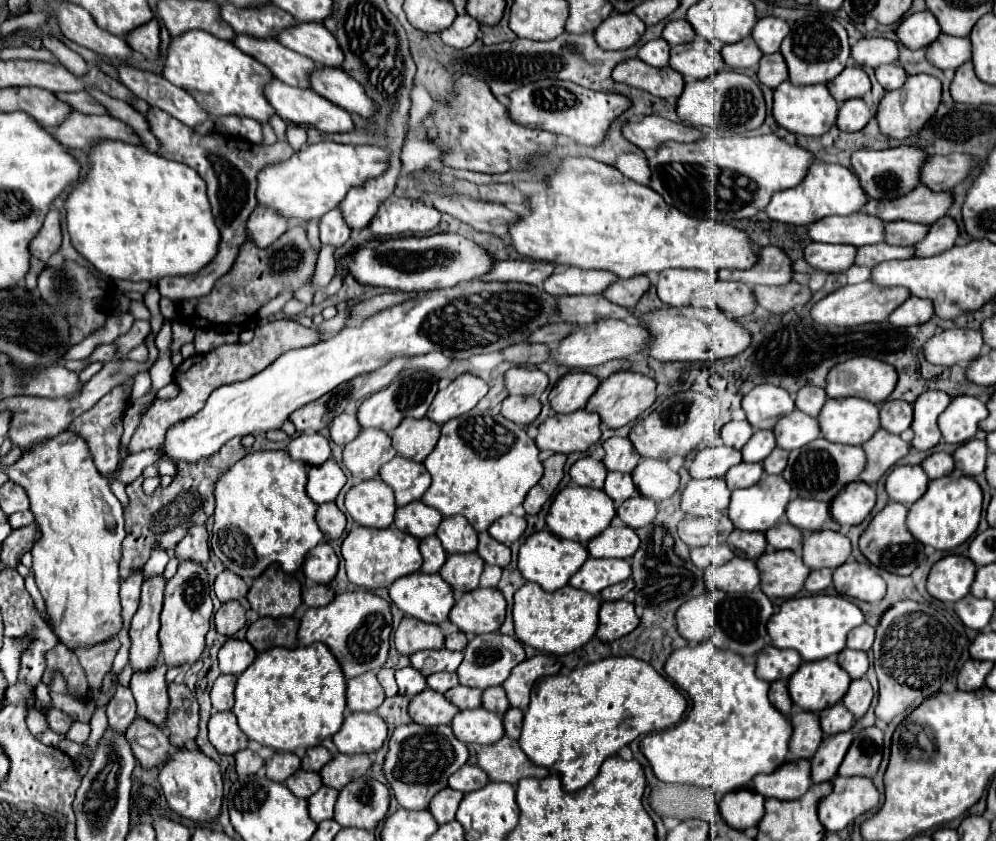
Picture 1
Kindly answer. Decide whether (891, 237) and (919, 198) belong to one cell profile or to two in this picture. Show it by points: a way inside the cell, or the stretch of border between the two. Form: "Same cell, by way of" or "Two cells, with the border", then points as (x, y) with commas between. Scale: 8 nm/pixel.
Two cells, with the border (885, 222), (906, 220), (913, 221), (914, 223), (923, 223), (929, 226)

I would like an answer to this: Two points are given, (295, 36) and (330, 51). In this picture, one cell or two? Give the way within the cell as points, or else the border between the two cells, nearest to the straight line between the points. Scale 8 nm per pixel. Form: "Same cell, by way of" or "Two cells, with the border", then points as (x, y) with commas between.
Same cell, by way of (333, 54)

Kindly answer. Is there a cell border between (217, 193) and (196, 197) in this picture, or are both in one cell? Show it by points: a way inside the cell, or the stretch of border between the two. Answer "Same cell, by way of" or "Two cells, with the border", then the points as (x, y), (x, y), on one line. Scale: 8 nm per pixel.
Two cells, with the border (160, 157), (170, 161), (177, 161), (178, 163), (185, 163), (188, 167), (195, 169), (206, 182), (212, 213), (221, 233), (218, 249)

